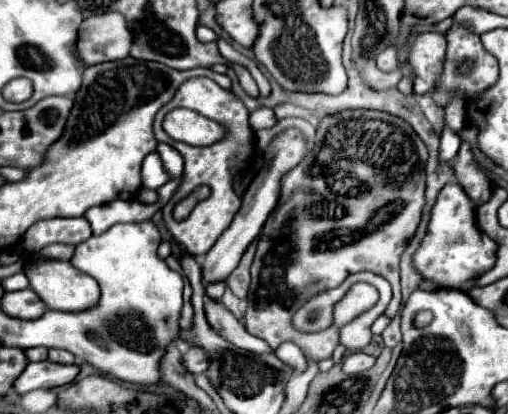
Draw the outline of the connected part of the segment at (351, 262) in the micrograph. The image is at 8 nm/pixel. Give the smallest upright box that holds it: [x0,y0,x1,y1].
[244,109,428,359]

